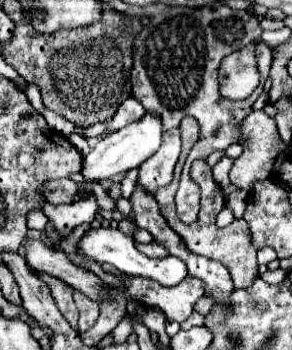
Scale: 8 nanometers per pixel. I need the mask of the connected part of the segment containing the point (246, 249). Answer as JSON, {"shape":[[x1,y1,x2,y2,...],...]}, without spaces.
{"shape":[[190,116,182,119,179,129,182,137,182,152,174,168,173,179,167,187,157,189,157,193,155,193,155,201,159,203,161,215,163,215,163,217,165,217,165,221,167,221,167,223,175,229,175,233,177,233,177,235,185,241,185,245,187,245,187,249,189,249,189,251,193,251,193,253,197,253,197,255,205,255,205,257,215,259,215,261,221,261,221,263,229,269,229,273,231,273,231,277,233,277,235,287,249,287,249,285,257,279,257,275,259,275,259,271,257,271,257,257,255,257,257,249,255,249,255,247,251,244,249,227,244,219,236,219,231,225,225,227,225,229,219,229,216,225,217,213,225,207,225,197,223,197,221,187,215,183,212,177,212,168,207,164,207,162,195,160,190,170,190,175,193,181,195,181,198,185,201,185,201,207,197,221,195,221,195,223,191,223,191,225,185,225,185,223,181,223,181,221,179,221,179,217,177,217,175,194,179,186,181,172,186,157,194,144,197,142,200,131,197,121]]}

